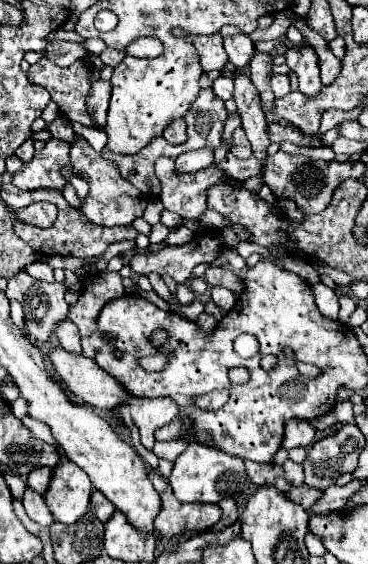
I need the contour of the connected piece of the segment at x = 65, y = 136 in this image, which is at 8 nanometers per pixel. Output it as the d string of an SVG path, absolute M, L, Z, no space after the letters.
M56 118L56 120L48 126L48 132L52 134L52 138L60 138L60 140L68 140L68 142L74 142L74 140L76 140L76 134L74 134L70 122L64 120L64 118Z

